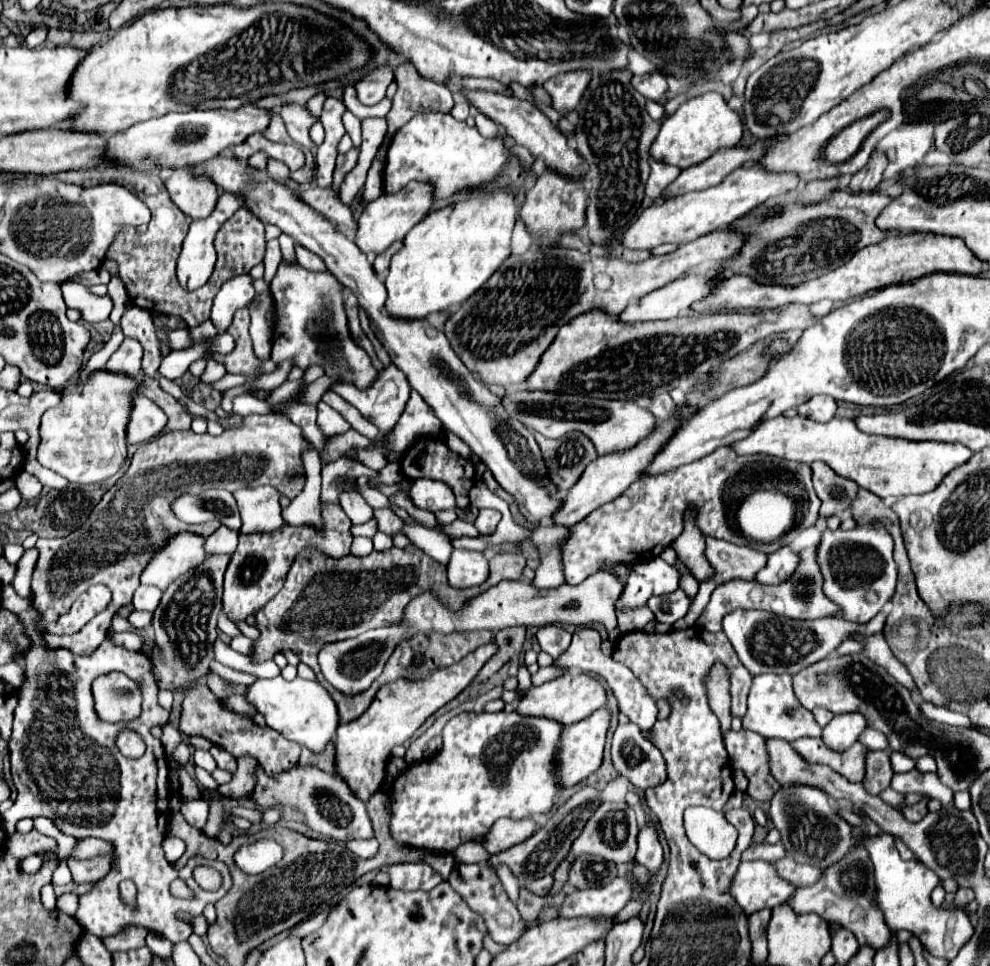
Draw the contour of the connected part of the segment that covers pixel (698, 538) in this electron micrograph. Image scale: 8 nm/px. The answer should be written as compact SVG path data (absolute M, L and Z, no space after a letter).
M688 507L684 511L684 529L678 539L672 541L670 547L676 551L676 555L684 561L684 565L698 581L706 581L706 577L712 575L712 567L706 563L704 557L704 535L698 531L694 507Z

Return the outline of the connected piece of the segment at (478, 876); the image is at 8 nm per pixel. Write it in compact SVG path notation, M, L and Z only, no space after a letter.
M458 865L452 869L450 873L450 885L454 887L454 891L462 893L466 903L474 909L474 911L480 911L480 915L486 919L486 927L488 927L488 933L490 937L496 941L496 943L502 943L502 945L512 945L516 943L524 931L526 931L526 923L522 919L522 915L518 913L516 905L508 899L498 875L494 871L490 871L488 865Z

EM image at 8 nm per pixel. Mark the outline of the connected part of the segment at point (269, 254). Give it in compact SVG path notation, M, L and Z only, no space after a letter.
M278 239L268 241L266 244L266 251L263 259L265 266L263 278L266 282L271 282L281 261L282 254Z

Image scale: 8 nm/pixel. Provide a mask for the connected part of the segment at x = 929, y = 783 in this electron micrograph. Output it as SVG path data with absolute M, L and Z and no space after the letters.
M910 771L910 773L900 773L892 777L892 789L898 793L924 793L932 799L938 799L942 805L950 803L954 793L948 787L942 787L940 779L936 773L920 773L920 771Z

